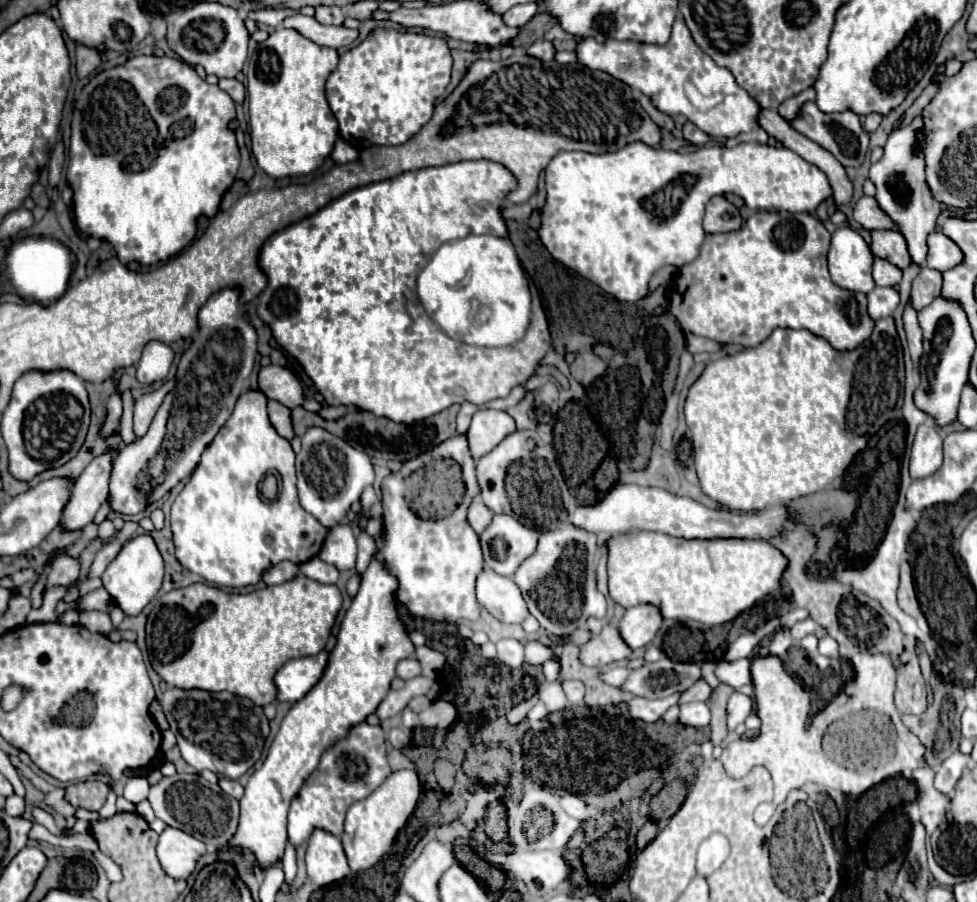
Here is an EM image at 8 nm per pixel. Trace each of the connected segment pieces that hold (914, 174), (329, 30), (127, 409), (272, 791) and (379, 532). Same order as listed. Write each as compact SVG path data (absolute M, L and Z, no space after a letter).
M923 116L913 118L909 126L893 130L885 144L885 154L879 162L875 162L869 170L869 178L875 184L875 200L879 208L897 224L897 230L905 236L909 254L913 262L925 264L927 256L927 236L937 230L941 216L941 202L937 202L931 194L931 188L925 182L925 158L923 146L919 146L919 132L923 130Z
M295 14L295 16L287 16L283 20L285 28L293 28L297 30L301 36L313 40L319 46L329 46L329 48L341 48L341 46L349 46L355 42L357 38L357 30L349 30L345 26L323 26L319 22L315 22L315 18L303 16L303 14Z
M123 392L123 422L121 422L121 438L125 444L135 444L137 436L133 432L133 398L131 392Z
M373 556L341 624L337 646L331 652L323 678L287 712L263 766L255 770L245 786L239 826L227 846L237 848L241 854L251 854L261 870L283 858L289 804L309 774L319 766L323 752L347 738L351 728L365 722L365 718L377 710L391 688L397 662L415 656L415 646L395 610L395 590L395 578L391 578L383 562Z
M371 518L371 520L367 520L365 532L375 538L377 546L383 546L383 520L381 520L381 518Z

